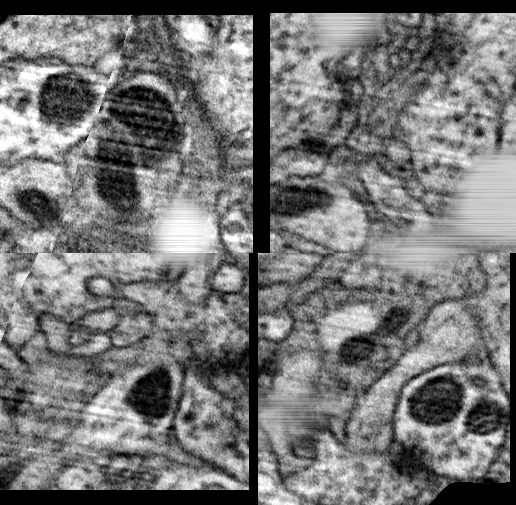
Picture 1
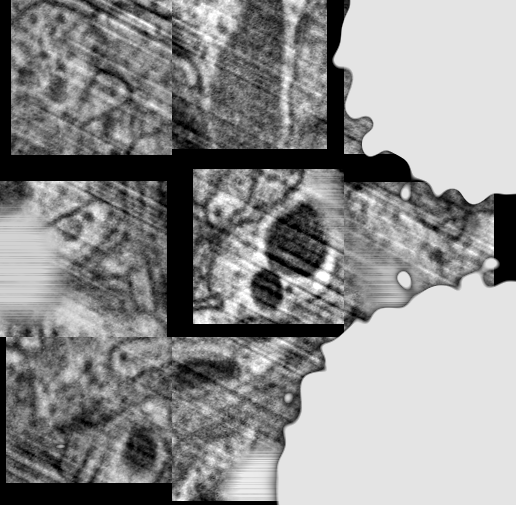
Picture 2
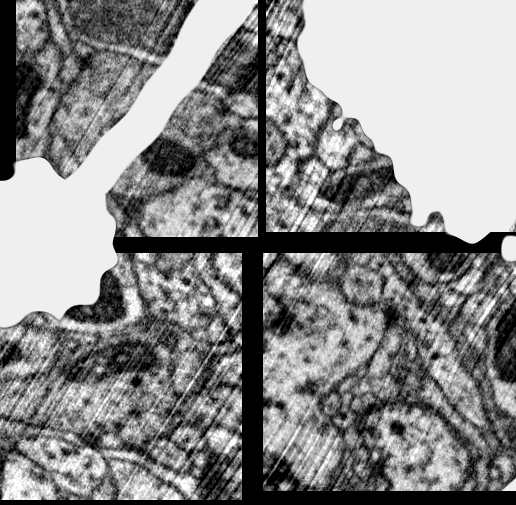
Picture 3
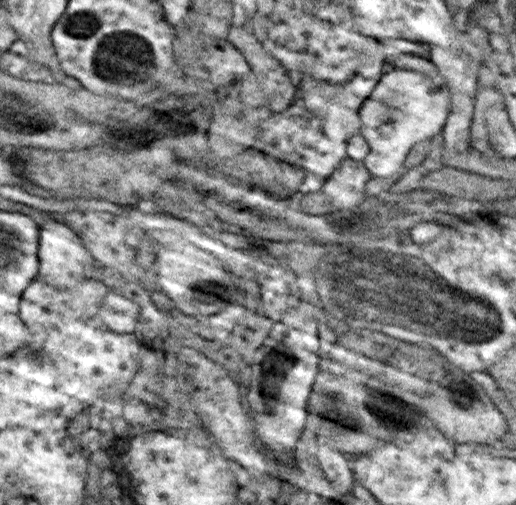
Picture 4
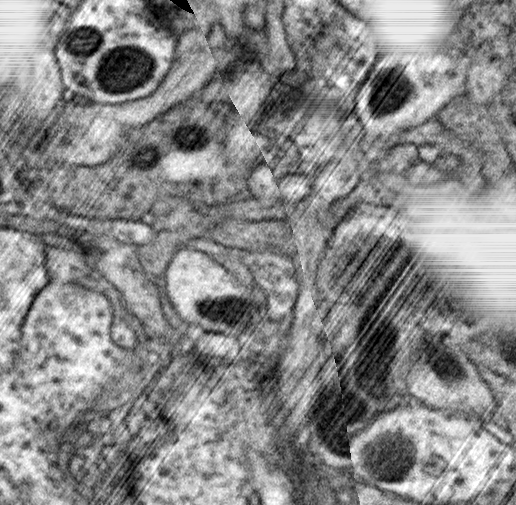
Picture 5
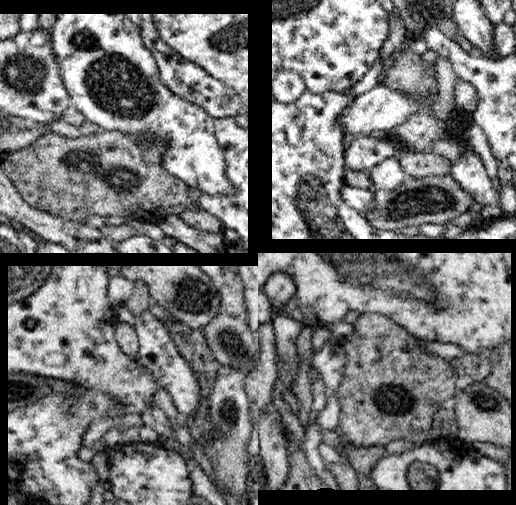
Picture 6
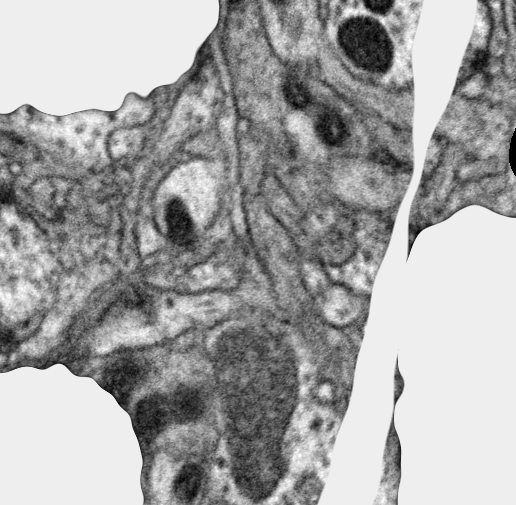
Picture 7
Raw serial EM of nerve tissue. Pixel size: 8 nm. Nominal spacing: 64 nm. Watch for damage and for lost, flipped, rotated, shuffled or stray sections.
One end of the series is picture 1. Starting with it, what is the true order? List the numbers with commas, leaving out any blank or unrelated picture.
1, 5, 7, 4, 3, 2, 6

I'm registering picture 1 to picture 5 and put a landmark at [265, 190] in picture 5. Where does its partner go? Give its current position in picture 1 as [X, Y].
[273, 315]

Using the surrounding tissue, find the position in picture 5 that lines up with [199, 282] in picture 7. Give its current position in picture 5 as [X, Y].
[283, 314]

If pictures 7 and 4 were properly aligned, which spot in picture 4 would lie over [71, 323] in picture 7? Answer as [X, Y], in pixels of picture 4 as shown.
[260, 442]

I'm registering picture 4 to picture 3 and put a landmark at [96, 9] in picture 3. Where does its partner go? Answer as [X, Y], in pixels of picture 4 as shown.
[352, 287]

